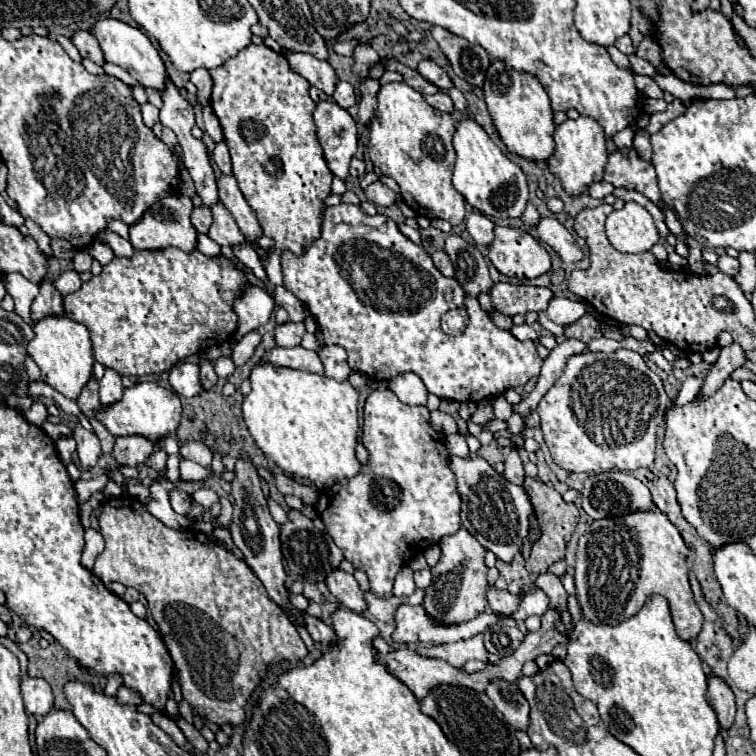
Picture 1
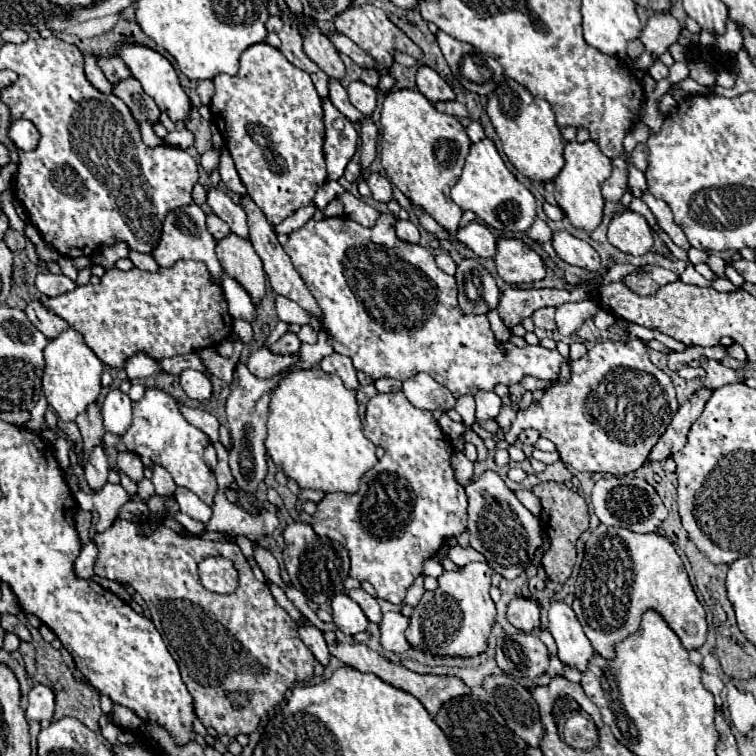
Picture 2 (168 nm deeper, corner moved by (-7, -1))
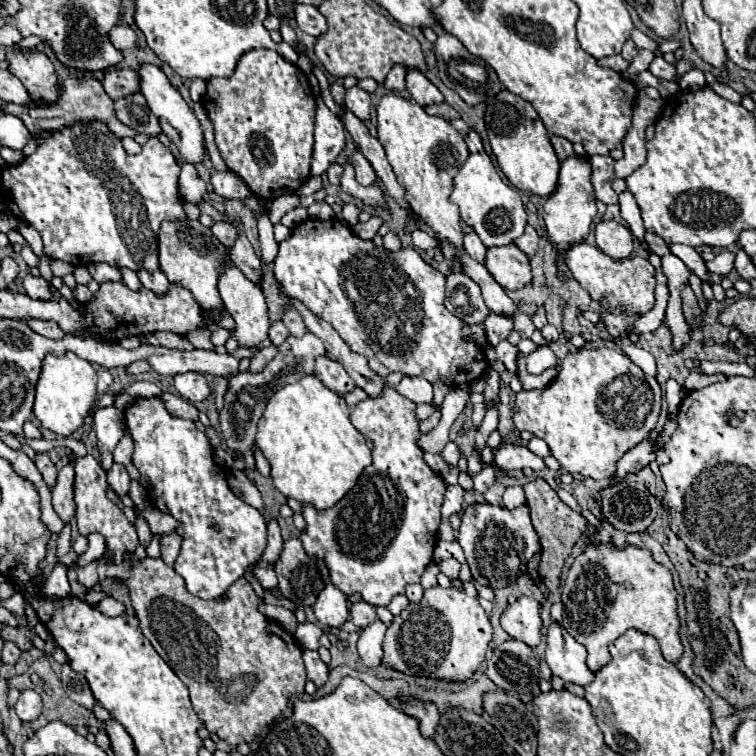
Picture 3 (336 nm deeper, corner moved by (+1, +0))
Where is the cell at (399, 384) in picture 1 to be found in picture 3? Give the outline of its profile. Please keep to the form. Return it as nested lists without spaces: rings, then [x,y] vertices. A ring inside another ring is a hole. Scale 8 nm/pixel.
[[[406,376],[398,386],[396,390],[410,398],[414,404],[432,404],[432,384],[426,380],[426,378],[410,378]]]

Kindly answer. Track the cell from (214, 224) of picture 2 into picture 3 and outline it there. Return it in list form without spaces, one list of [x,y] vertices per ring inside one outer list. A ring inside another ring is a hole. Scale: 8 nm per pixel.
[[[216,222],[216,224],[212,226],[212,232],[214,232],[214,236],[216,236],[226,248],[232,248],[232,246],[234,246],[234,240],[238,238],[238,232],[236,232],[236,228],[234,228],[230,222]]]

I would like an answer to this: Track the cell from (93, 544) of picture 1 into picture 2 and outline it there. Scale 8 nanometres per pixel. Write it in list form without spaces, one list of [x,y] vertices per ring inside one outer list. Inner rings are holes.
[[[94,541],[86,543],[86,545],[82,547],[78,559],[76,559],[76,565],[74,565],[76,575],[78,575],[78,577],[88,577],[88,579],[90,579],[90,577],[94,575],[96,557],[98,557],[98,545],[96,545]]]

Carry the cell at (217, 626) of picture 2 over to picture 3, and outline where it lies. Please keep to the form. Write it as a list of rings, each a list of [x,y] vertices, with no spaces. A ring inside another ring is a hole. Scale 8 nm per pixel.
[[[128,556],[128,560],[118,566],[92,562],[84,568],[74,564],[74,570],[78,574],[78,582],[86,588],[92,588],[102,578],[122,578],[126,582],[126,586],[130,588],[132,608],[136,612],[144,638],[186,684],[186,688],[190,690],[192,706],[206,728],[230,746],[236,748],[240,742],[252,742],[266,724],[270,724],[288,708],[290,698],[304,692],[306,670],[296,638],[276,622],[268,620],[262,612],[258,612],[258,604],[262,600],[256,598],[246,578],[236,580],[228,588],[228,600],[202,600],[188,594],[188,590],[184,588],[184,580],[180,580],[174,568],[166,566],[162,558],[144,558],[142,562],[134,564],[132,556]]]

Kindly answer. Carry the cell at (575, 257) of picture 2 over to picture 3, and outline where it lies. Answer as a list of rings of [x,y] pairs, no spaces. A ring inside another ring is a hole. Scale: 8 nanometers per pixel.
[[[582,242],[564,252],[564,262],[578,284],[590,294],[590,298],[600,302],[608,312],[634,316],[654,308],[654,266],[646,258],[636,256],[626,260],[612,260],[596,246]]]

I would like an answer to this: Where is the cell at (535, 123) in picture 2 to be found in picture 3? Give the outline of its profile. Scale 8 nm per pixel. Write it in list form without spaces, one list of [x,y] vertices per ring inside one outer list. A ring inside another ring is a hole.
[[[502,90],[486,108],[486,130],[488,140],[492,146],[492,152],[496,156],[496,162],[504,176],[510,180],[512,186],[518,190],[524,190],[528,194],[548,198],[554,194],[558,186],[558,170],[560,162],[556,158],[556,152],[550,144],[548,132],[542,124],[542,120],[536,116],[536,110],[532,104],[522,100],[520,96]]]

